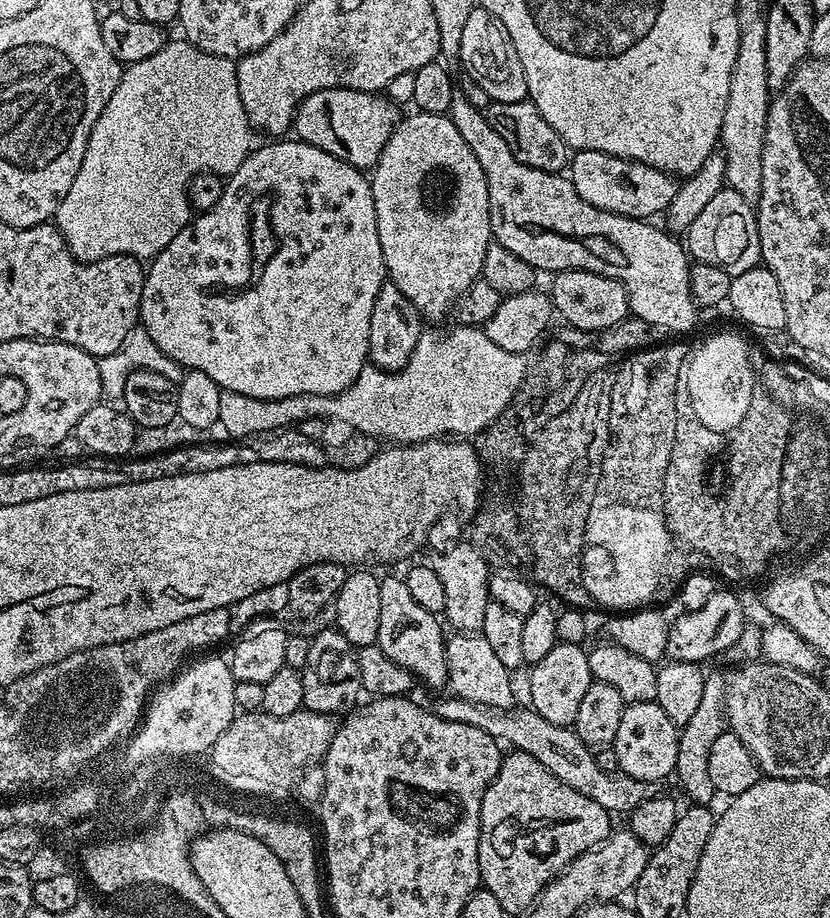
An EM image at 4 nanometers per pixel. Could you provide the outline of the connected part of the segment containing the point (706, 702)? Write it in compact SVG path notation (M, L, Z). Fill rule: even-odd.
M709 671L705 675L701 703L696 713L693 713L693 717L679 731L678 762L674 774L692 804L711 805L713 803L716 782L710 778L709 756L710 750L716 745L719 734L726 730L724 715L726 688L725 677Z

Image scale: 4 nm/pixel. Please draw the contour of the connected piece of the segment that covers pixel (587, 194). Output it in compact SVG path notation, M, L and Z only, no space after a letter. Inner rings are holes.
M579 150L570 160L570 179L574 190L590 206L606 210L610 214L625 216L631 220L648 220L667 213L670 202L674 202L678 180L675 175L646 166L637 160L623 160L598 150Z

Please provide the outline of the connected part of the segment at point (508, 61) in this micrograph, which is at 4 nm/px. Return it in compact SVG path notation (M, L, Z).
M477 6L466 18L466 27L462 33L459 67L463 74L469 75L486 90L492 102L518 102L528 99L526 74L522 70L522 62L518 62L518 50L514 50L514 42L510 42L510 34L494 14Z

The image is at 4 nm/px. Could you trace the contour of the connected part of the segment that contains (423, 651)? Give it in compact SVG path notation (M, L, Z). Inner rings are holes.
M399 575L384 576L380 581L382 590L382 611L378 614L378 638L382 654L386 658L394 658L398 666L406 666L417 681L420 680L428 688L444 688L448 683L446 670L446 632L440 629L437 613L422 610L418 602L410 595L410 589Z

